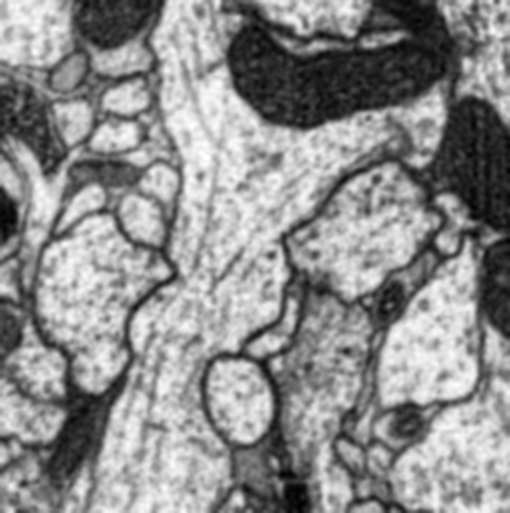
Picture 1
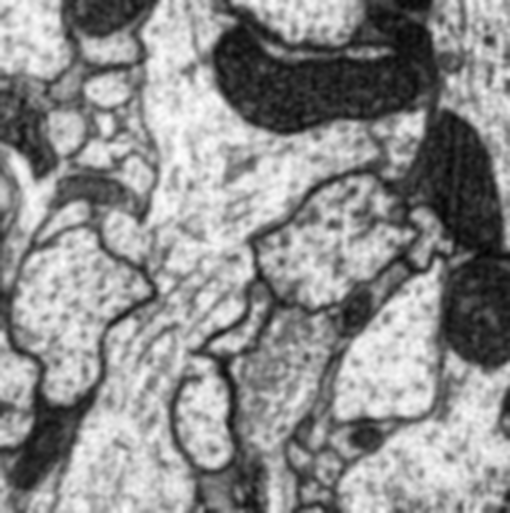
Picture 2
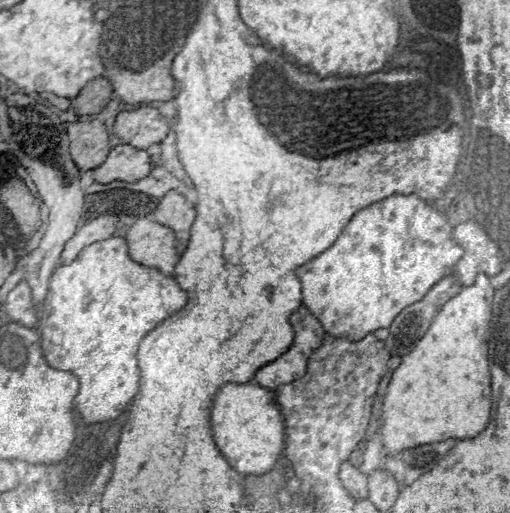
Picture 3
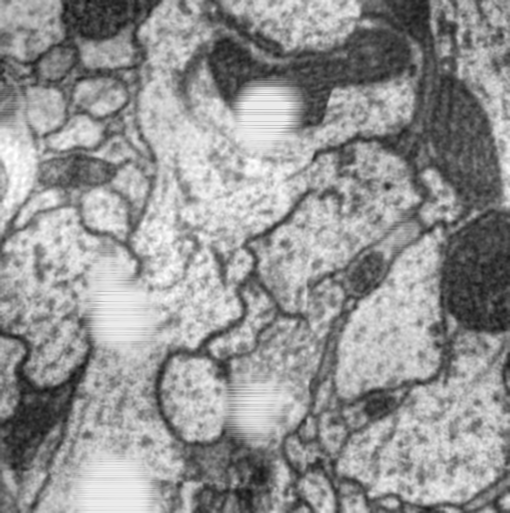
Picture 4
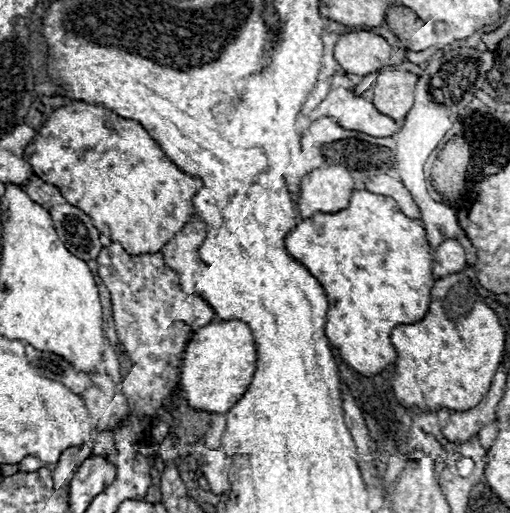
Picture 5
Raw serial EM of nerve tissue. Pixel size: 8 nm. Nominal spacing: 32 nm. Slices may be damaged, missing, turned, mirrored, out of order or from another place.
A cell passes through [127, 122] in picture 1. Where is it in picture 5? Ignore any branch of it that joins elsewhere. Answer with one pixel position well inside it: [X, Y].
[356, 114]

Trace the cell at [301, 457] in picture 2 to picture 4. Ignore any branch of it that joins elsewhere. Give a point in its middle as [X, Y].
[299, 456]

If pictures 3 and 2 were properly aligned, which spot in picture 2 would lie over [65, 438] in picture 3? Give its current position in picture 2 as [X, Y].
[24, 423]

